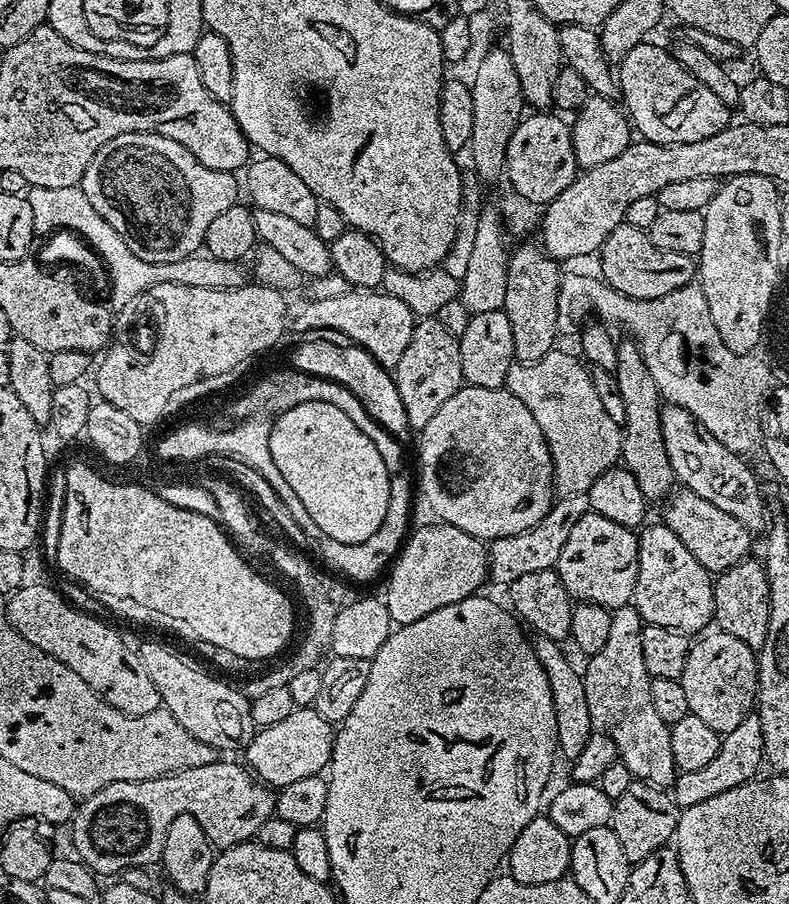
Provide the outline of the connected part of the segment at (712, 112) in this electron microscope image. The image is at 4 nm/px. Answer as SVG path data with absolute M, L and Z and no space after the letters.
M652 43L634 46L634 50L630 50L630 54L626 54L626 58L618 62L618 92L621 97L624 95L622 104L633 129L651 144L693 144L727 128L730 123L730 108L709 87L688 73L671 51L667 52Z

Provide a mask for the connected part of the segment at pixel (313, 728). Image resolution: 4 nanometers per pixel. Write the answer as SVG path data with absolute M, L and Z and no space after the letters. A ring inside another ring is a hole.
M296 707L284 721L257 731L246 749L247 763L259 779L279 790L298 782L298 778L321 775L332 763L333 741L334 725L315 707Z

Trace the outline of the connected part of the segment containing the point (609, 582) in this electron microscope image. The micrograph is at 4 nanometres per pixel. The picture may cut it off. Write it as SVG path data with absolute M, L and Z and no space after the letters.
M589 512L574 525L566 546L562 546L562 554L558 554L556 573L562 578L562 586L571 594L573 601L586 604L597 604L609 610L626 608L632 604L634 586L638 578L639 535L626 526L618 526L618 522L610 522L610 518L602 518L602 514Z

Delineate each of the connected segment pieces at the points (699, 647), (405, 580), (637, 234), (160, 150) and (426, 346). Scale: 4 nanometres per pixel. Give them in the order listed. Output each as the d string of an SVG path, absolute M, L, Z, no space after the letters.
M719 630L709 631L697 640L700 641L689 647L686 670L682 670L679 682L682 690L686 690L689 713L702 718L710 730L727 734L738 727L742 718L750 715L757 703L758 656L746 642Z
M431 522L407 537L391 570L384 601L395 625L409 625L426 614L475 595L490 570L490 556L483 541L458 527Z
M628 223L619 224L610 234L610 238L606 238L598 253L599 260L599 275L604 283L609 284L616 292L629 296L631 300L662 298L693 283L698 276L698 264L693 257L658 250L658 246L648 240L647 231L636 229Z
M163 131L127 132L118 138L114 138L106 146L102 146L102 150L92 159L92 164L86 170L82 187L86 198L90 198L94 210L98 210L98 214L102 214L102 218L106 218L106 222L110 222L110 226L114 226L114 230L122 233L130 246L130 250L134 250L134 254L138 254L138 258L142 258L146 262L178 262L187 256L197 255L208 239L208 231L210 230L210 224L214 222L214 218L218 218L218 214L230 210L230 206L237 203L239 196L236 195L242 192L242 188L241 185L240 188L236 185L236 178L233 173L212 170L210 166L204 166L193 152L186 150L186 146L174 142L174 138L166 138Z
M424 318L417 323L410 338L410 346L406 346L406 351L402 358L398 358L394 369L394 379L398 386L398 394L402 398L402 406L406 406L406 418L410 418L410 426L413 430L419 430L434 418L434 413L445 404L452 395L465 387L466 381L462 374L462 354L460 353L459 339L444 324L439 324L439 319Z

